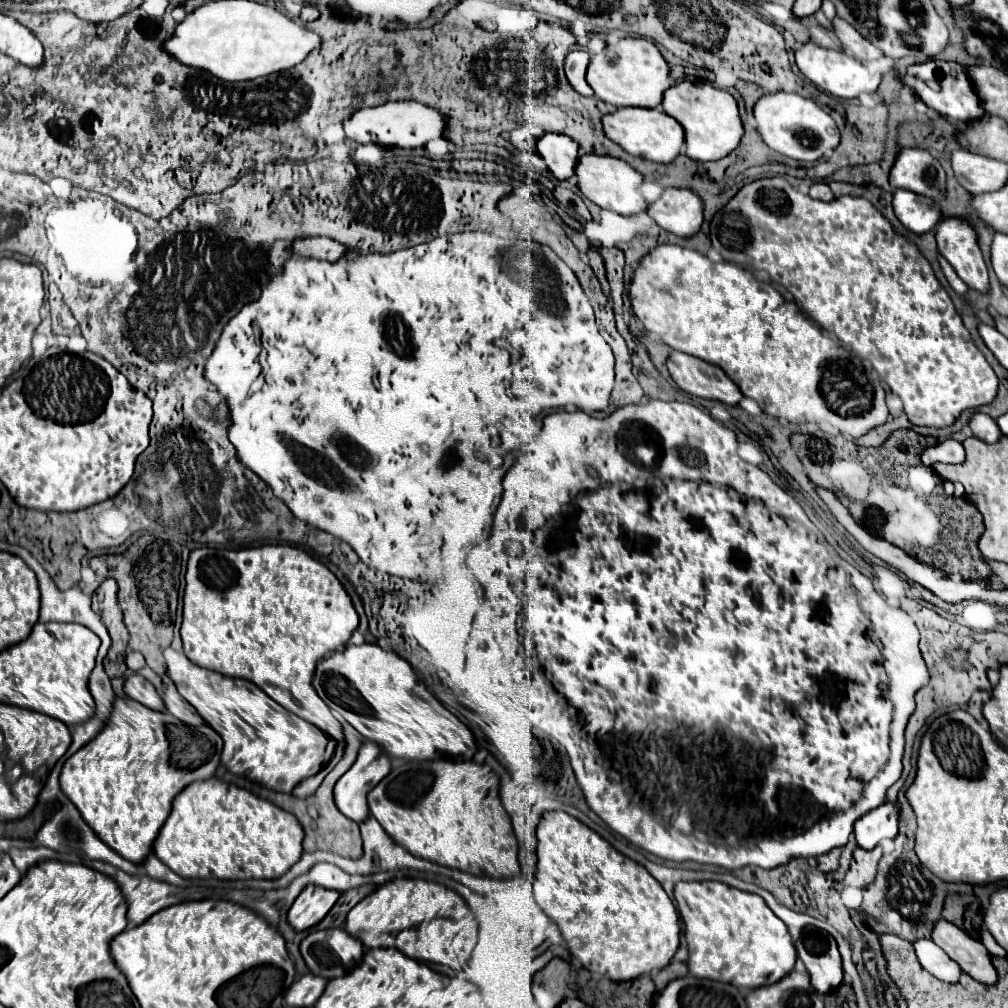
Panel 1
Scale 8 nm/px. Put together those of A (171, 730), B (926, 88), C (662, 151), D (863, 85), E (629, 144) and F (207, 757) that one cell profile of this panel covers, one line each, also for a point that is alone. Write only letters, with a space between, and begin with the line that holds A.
A F
B
C E
D

